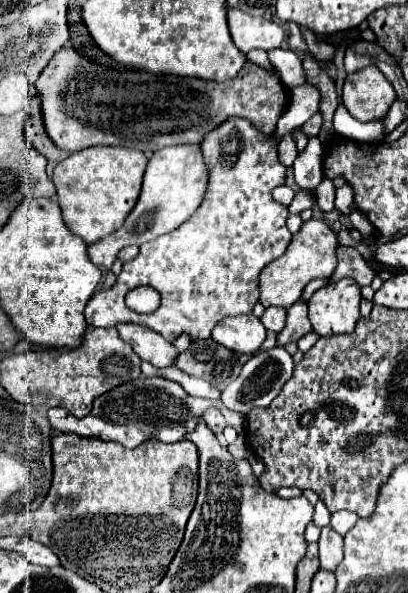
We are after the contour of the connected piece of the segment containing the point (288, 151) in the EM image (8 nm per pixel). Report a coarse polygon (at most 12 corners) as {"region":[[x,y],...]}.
{"region":[[292,135],[278,145],[278,159],[284,167],[292,167],[298,155]]}

